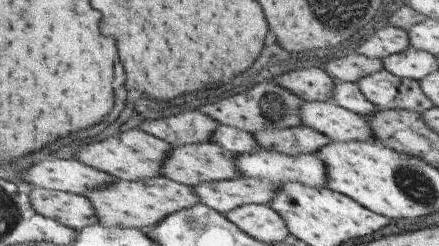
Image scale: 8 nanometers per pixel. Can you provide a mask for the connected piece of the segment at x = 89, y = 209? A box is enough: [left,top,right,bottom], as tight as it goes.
[29,187,99,230]

